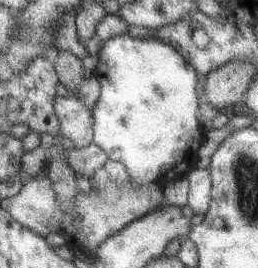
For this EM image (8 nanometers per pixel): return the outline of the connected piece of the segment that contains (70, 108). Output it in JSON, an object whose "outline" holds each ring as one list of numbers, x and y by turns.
{"outline":[[56,96,53,106,60,123,60,134,73,142,71,149,85,148,93,143,93,124,88,106,75,96,72,98]]}

